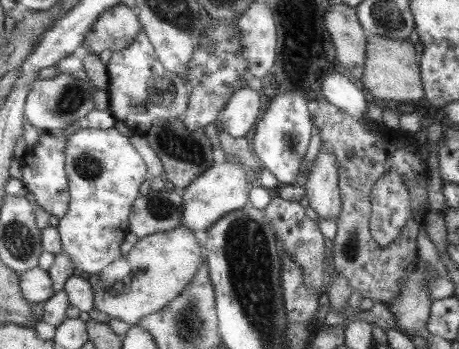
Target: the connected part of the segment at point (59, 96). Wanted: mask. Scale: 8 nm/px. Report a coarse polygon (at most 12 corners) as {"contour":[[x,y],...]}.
{"contour":[[74,74],[39,79],[27,123],[41,135],[98,109],[95,83]]}

